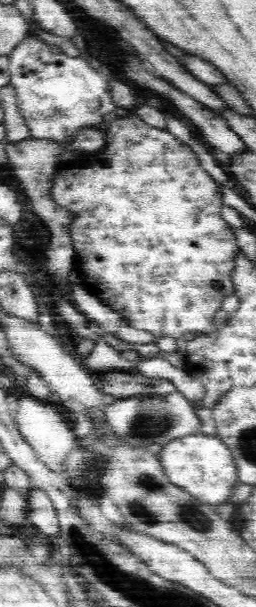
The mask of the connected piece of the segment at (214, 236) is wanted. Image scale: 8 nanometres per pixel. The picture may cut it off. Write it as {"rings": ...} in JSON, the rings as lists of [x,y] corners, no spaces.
{"rings":[[[135,114],[124,118],[117,117],[106,124],[108,126],[105,130],[106,143],[102,149],[95,151],[93,158],[86,159],[83,166],[56,171],[53,175],[54,179],[52,179],[52,189],[50,189],[50,198],[74,216],[72,225],[70,225],[70,237],[74,246],[74,262],[78,264],[78,268],[81,268],[82,272],[86,273],[86,291],[92,293],[94,297],[98,297],[102,303],[108,303],[110,309],[118,311],[128,321],[130,327],[144,329],[158,338],[180,339],[186,333],[211,333],[215,327],[214,315],[222,309],[222,301],[228,295],[236,293],[234,282],[232,282],[232,271],[235,269],[238,242],[234,236],[235,229],[228,225],[221,215],[223,202],[220,185],[202,167],[196,152],[188,144],[172,135],[172,132],[157,129],[140,120]]]}

